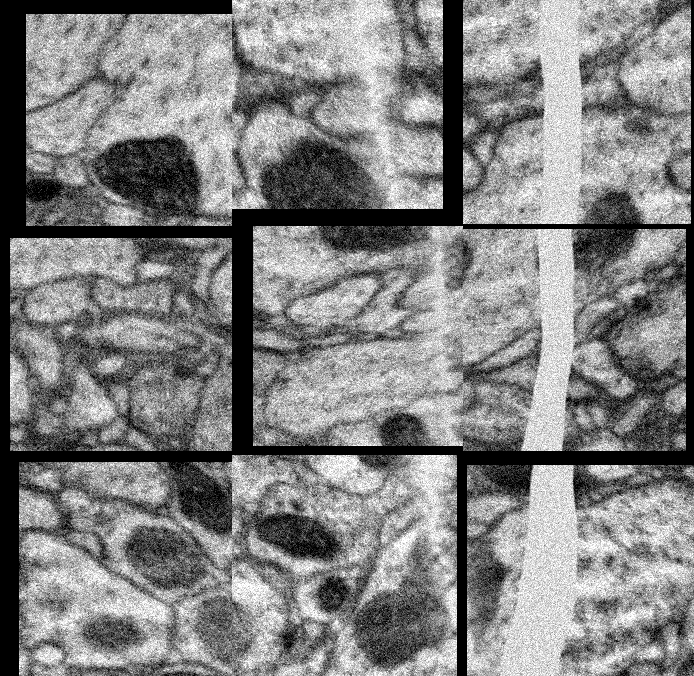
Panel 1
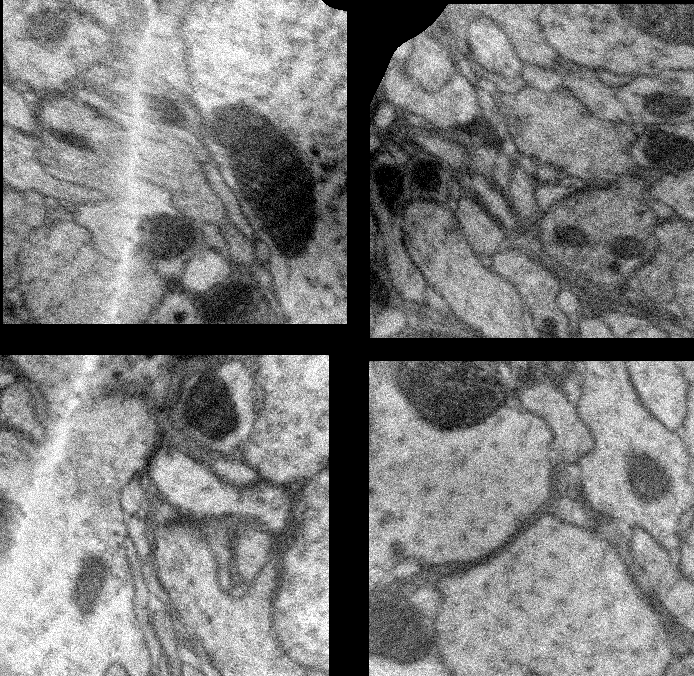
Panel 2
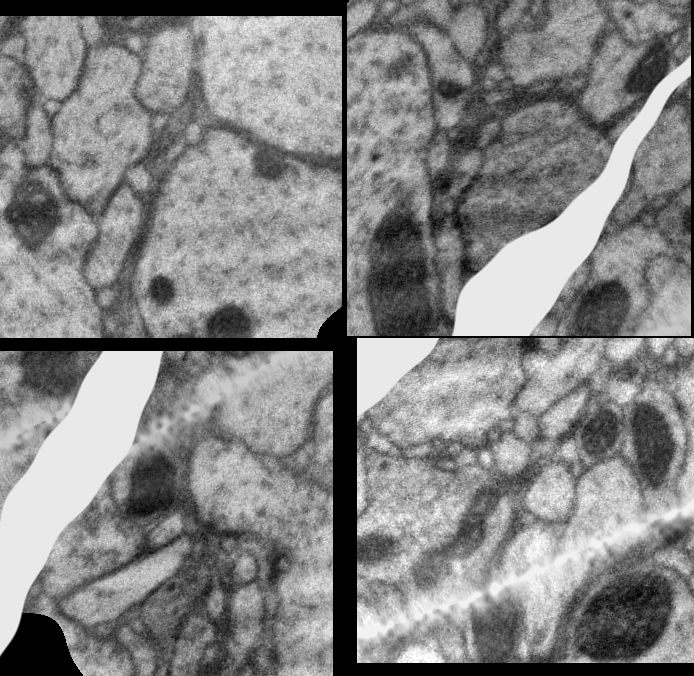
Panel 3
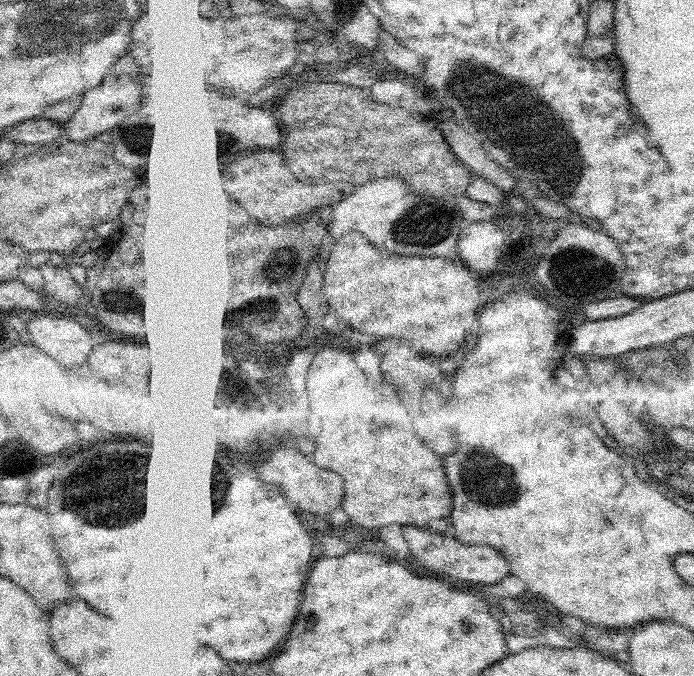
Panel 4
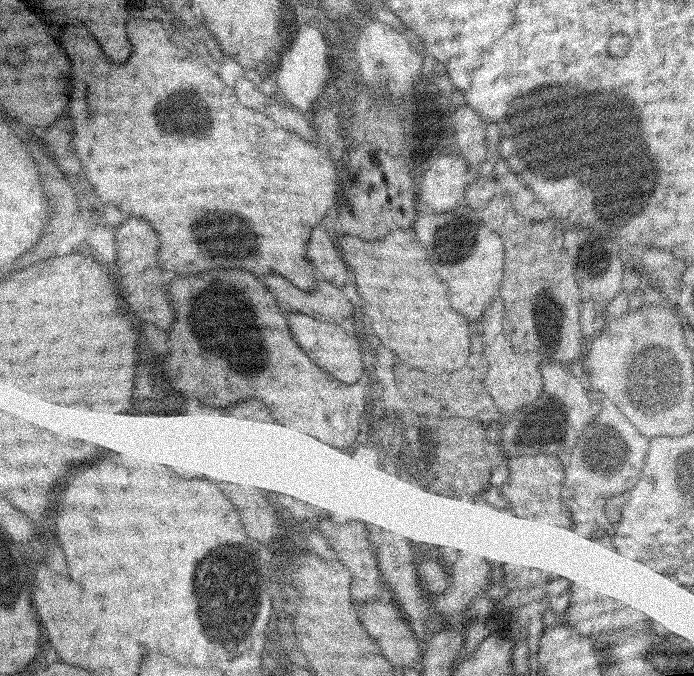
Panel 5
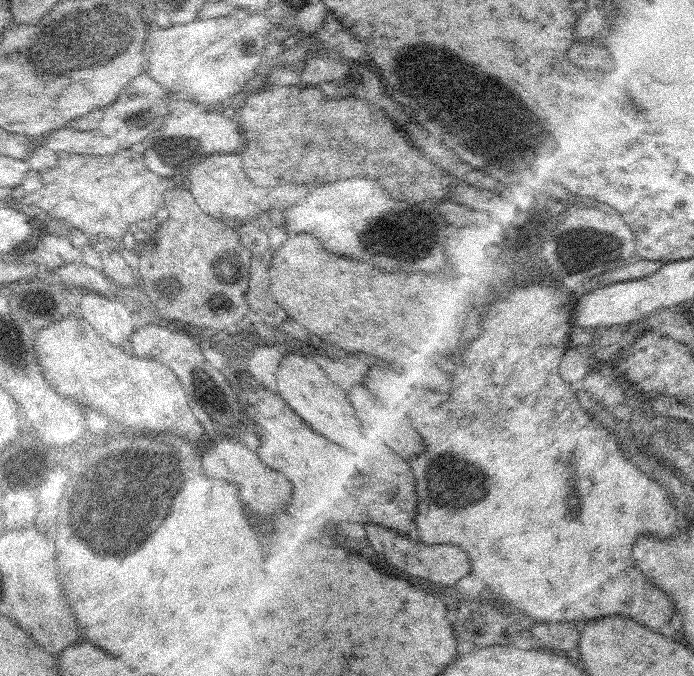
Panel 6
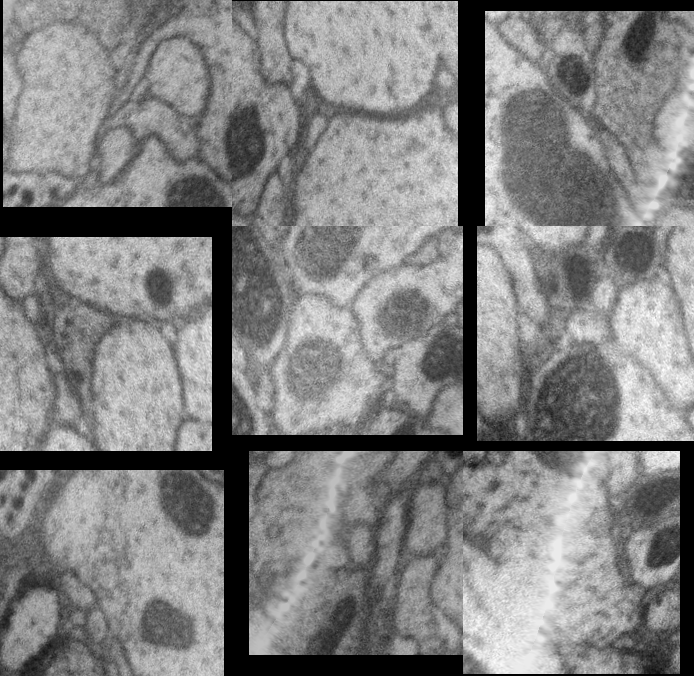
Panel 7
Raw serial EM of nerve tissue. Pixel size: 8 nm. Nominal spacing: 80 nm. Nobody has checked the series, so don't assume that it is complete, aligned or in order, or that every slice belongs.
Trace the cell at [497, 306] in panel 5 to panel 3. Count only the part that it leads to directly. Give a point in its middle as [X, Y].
[662, 150]

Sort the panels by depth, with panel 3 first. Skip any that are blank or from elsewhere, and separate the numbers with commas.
3, 4, 6, 2, 7, 5, 1

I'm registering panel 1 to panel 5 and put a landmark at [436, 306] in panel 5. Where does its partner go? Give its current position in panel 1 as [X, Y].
[338, 404]

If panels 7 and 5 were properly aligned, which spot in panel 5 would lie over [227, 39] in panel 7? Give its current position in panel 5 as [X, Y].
[304, 391]

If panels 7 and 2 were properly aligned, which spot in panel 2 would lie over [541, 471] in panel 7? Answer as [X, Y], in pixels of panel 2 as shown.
[320, 228]

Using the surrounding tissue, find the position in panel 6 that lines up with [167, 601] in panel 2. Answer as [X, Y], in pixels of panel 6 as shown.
[659, 412]

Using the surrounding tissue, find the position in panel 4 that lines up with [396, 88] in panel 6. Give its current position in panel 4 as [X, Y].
[439, 92]

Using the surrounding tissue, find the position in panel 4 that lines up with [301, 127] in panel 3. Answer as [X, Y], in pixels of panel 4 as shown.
[267, 623]

